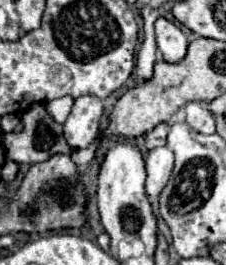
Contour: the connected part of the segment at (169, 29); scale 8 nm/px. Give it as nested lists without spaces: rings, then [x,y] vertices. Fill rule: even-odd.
[[[165,17],[155,21],[155,37],[157,47],[163,53],[163,59],[169,63],[179,63],[187,53],[187,37],[185,33]]]

